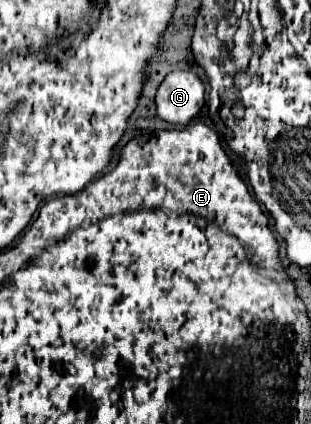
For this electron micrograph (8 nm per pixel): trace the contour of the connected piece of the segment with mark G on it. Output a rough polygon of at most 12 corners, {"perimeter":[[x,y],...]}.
{"perimeter":[[170,72],[156,92],[162,120],[186,126],[204,106],[194,72]]}

